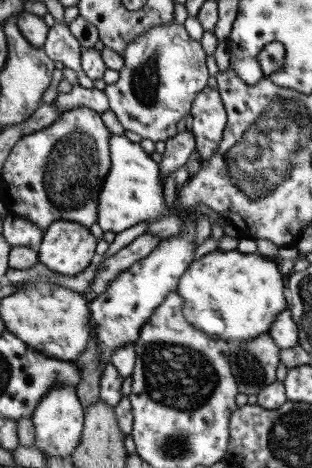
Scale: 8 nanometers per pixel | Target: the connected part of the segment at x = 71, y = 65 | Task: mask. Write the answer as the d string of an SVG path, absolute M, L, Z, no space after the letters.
M55 22L48 28L42 49L44 53L59 67L71 69L75 72L78 86L93 88L93 82L81 72L81 46L77 39L68 31L68 24Z

